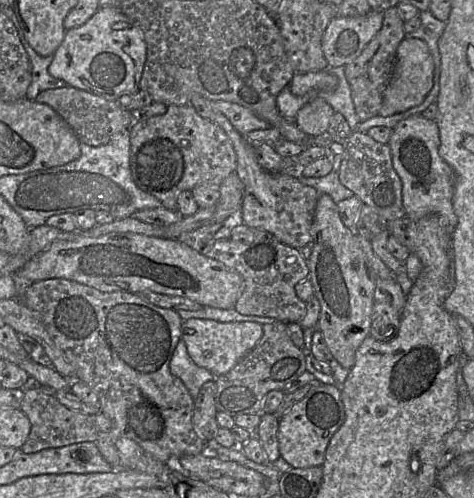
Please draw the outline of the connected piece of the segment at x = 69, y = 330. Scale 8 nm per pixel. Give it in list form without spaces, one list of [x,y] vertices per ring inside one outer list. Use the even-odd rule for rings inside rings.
[[[51,278],[31,283],[22,289],[21,296],[18,297],[18,299],[25,305],[31,314],[43,324],[57,346],[62,350],[67,359],[73,364],[76,371],[76,380],[86,383],[97,394],[99,398],[100,412],[102,412],[110,419],[112,427],[107,432],[99,433],[96,444],[103,458],[114,469],[122,469],[120,467],[119,452],[116,448],[116,442],[120,438],[128,438],[134,441],[144,451],[150,453],[158,461],[161,461],[162,463],[165,463],[169,466],[174,466],[175,461],[179,457],[208,453],[208,450],[211,448],[213,443],[204,441],[199,438],[192,426],[192,416],[195,400],[191,397],[188,389],[181,381],[181,379],[174,376],[169,368],[172,354],[181,339],[182,324],[184,321],[179,316],[177,311],[158,307],[145,300],[138,294],[129,292],[101,292],[93,287],[64,278]]]

